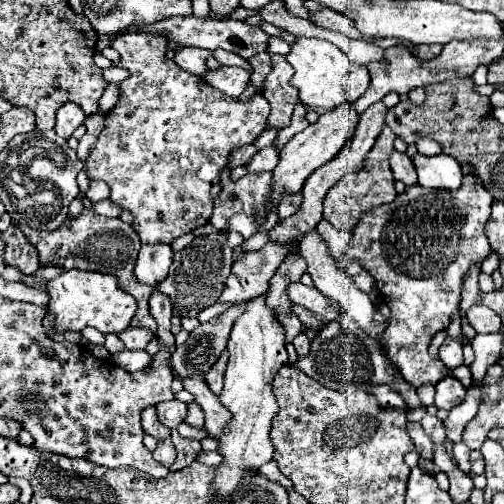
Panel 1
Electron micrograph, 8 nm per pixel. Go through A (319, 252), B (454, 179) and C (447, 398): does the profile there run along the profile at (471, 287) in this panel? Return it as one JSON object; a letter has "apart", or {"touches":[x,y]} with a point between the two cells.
{"A":"apart","B":"apart","C":"apart"}

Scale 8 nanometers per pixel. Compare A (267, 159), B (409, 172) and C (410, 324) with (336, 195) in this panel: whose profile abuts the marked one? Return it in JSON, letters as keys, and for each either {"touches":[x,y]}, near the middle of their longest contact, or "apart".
{"A":"apart","B":{"touches":[390,166]},"C":{"touches":[373,209]}}

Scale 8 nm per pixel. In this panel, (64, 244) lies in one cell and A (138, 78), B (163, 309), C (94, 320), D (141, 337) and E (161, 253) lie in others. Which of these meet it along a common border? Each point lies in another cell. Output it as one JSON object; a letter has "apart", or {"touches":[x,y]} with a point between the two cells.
{"A":{"touches":[137,233]},"B":{"touches":[150,312]},"C":{"touches":[117,284]},"D":{"touches":[144,326]},"E":{"touches":[134,268]}}

